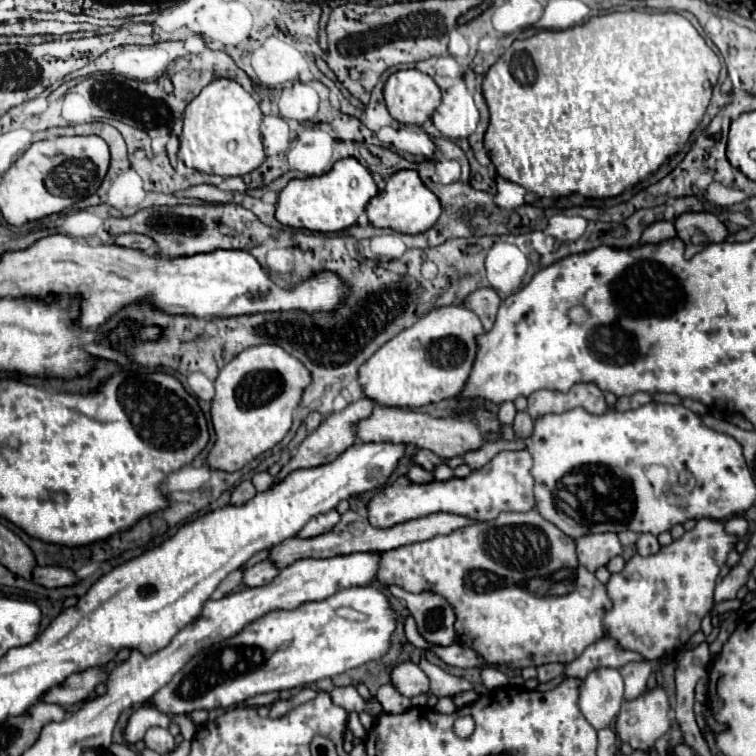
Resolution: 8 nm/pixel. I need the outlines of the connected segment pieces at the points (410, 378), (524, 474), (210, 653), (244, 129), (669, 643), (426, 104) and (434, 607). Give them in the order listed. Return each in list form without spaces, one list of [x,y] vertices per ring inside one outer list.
[[[448,305],[438,307],[424,315],[416,325],[400,331],[392,341],[382,345],[362,367],[360,367],[360,383],[364,383],[364,395],[372,397],[376,403],[384,403],[390,407],[422,407],[434,401],[442,401],[448,397],[456,397],[468,383],[470,371],[476,361],[478,343],[476,337],[484,333],[484,327],[474,311],[464,305]]]
[[[502,451],[488,465],[472,471],[468,479],[454,477],[446,483],[432,481],[426,485],[414,485],[406,477],[400,477],[392,485],[380,489],[368,501],[368,519],[374,527],[384,529],[440,511],[472,517],[474,521],[492,521],[504,511],[528,511],[534,509],[534,481],[530,469],[532,461],[506,461],[506,451]]]
[[[372,585],[342,589],[322,601],[308,601],[294,611],[282,611],[282,609],[270,611],[264,617],[248,623],[238,635],[230,637],[228,641],[220,641],[208,647],[206,651],[200,651],[196,657],[192,657],[192,661],[188,661],[188,665],[180,673],[172,677],[168,685],[156,691],[150,697],[150,701],[144,703],[142,707],[154,707],[158,711],[174,713],[174,715],[184,715],[194,709],[208,709],[208,711],[228,709],[262,693],[294,689],[314,683],[318,679],[334,677],[366,661],[380,659],[388,649],[390,633],[394,631],[394,621],[396,621],[396,613],[392,611],[388,599],[382,595],[380,589]]]
[[[216,79],[206,85],[184,111],[178,159],[184,161],[186,167],[202,173],[214,173],[220,177],[246,175],[252,169],[260,167],[266,157],[262,149],[260,123],[262,111],[258,107],[258,101],[236,81]]]
[[[698,519],[692,531],[686,531],[680,539],[672,541],[672,545],[662,547],[660,553],[652,557],[634,555],[620,573],[614,573],[606,583],[608,595],[614,607],[604,617],[604,627],[610,637],[614,637],[624,649],[638,651],[646,659],[662,659],[662,655],[672,655],[686,645],[686,641],[700,631],[702,617],[710,611],[714,603],[714,587],[720,567],[726,563],[726,555],[734,549],[736,537],[724,533],[724,525],[712,519]]]
[[[418,69],[396,71],[384,85],[384,101],[396,121],[422,125],[440,105],[440,89]]]
[[[390,587],[392,595],[406,601],[410,615],[418,625],[418,633],[436,647],[450,647],[454,643],[454,613],[452,607],[434,593],[420,593],[412,595],[402,591],[400,587]]]

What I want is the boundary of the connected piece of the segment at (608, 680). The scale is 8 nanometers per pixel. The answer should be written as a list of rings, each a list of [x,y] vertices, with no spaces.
[[[594,669],[582,679],[578,707],[594,729],[608,727],[624,699],[624,681],[618,669]]]

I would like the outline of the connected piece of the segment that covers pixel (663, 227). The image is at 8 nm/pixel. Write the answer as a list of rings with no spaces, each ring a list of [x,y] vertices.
[[[658,221],[652,223],[650,227],[646,227],[646,231],[642,233],[642,243],[660,243],[666,239],[674,239],[676,237],[676,227],[670,221]]]

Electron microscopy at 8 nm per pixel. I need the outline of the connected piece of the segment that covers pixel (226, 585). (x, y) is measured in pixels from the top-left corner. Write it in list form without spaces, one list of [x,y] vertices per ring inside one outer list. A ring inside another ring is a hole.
[[[242,569],[232,571],[232,573],[216,587],[216,593],[212,593],[212,599],[220,599],[220,597],[228,595],[234,587],[238,587],[238,585],[242,583],[242,577],[244,577],[244,571],[242,571]]]

